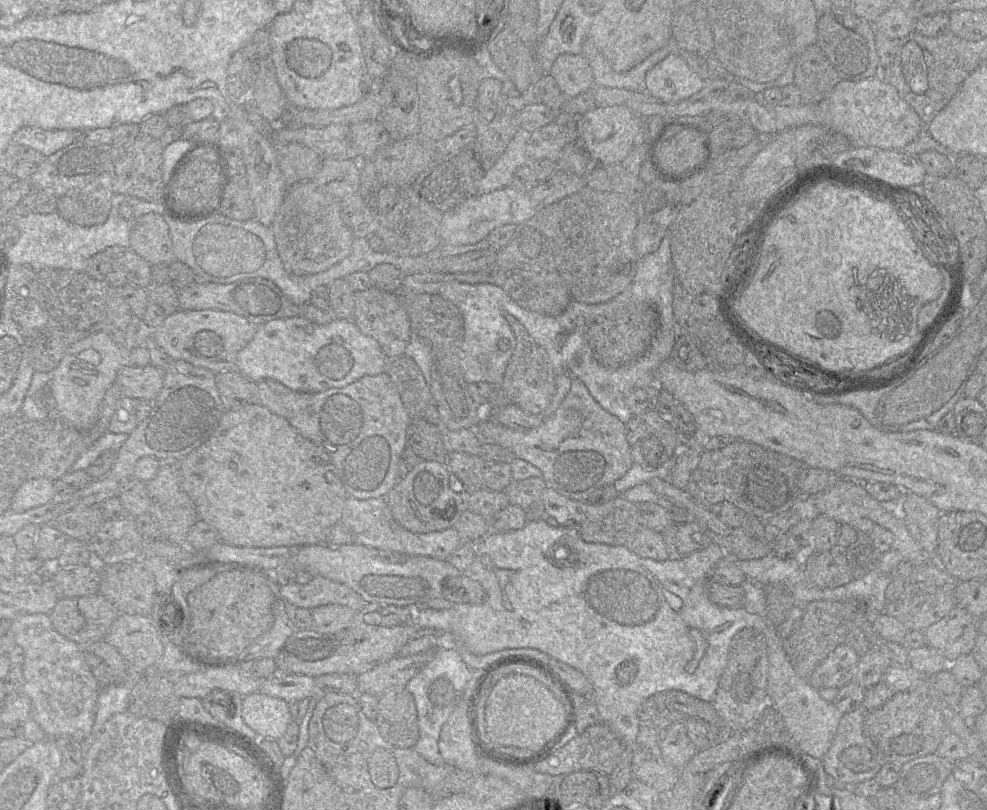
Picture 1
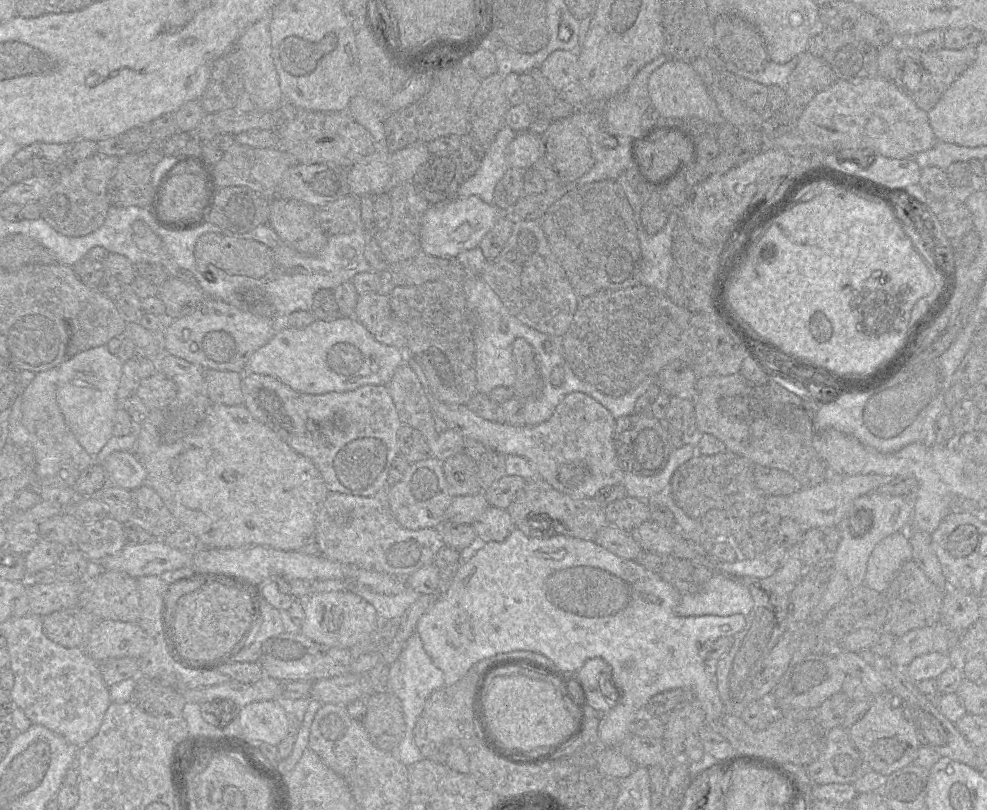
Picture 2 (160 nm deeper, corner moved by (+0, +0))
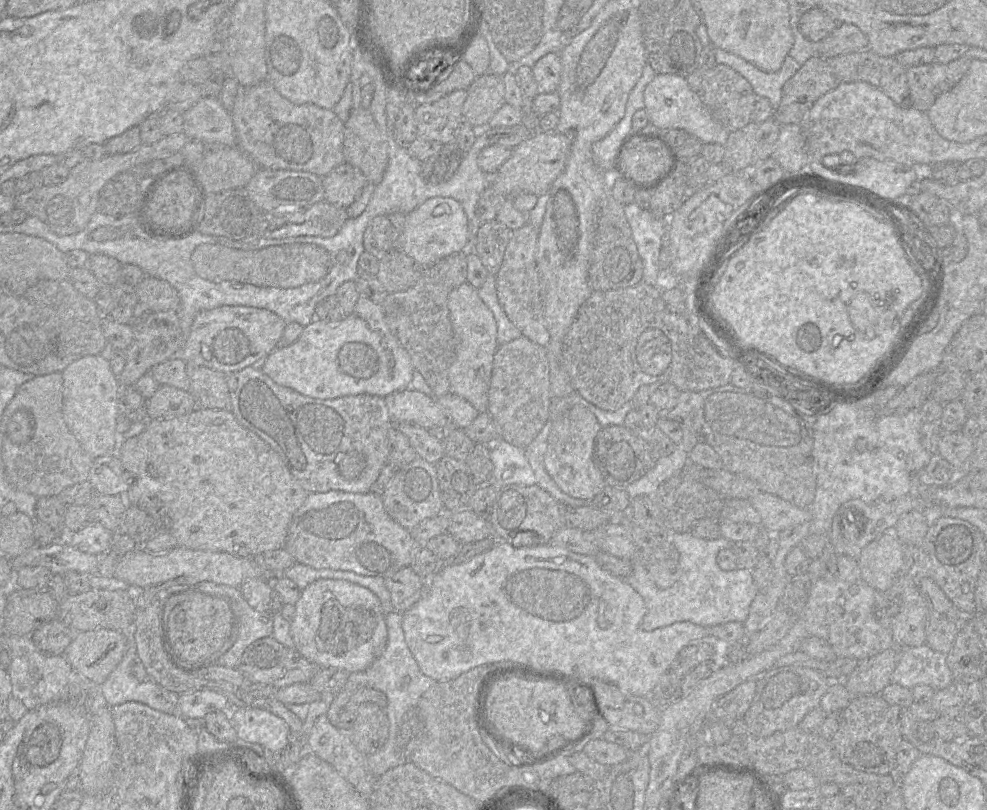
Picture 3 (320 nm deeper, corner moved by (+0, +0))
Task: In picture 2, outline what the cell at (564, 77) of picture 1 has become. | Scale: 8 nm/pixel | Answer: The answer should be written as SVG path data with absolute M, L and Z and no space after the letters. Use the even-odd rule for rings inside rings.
M556 50L542 63L540 70L557 92L572 82L578 82L578 53L576 51Z

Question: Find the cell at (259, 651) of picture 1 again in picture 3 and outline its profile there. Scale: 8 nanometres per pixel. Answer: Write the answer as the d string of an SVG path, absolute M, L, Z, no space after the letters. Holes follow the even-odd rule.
M203 581L192 590L185 587L168 589L162 596L185 591L199 591L224 598L236 617L236 639L234 643L218 660L212 661L211 666L220 665L237 668L244 651L250 644L258 639L271 636L273 633L273 617L267 612L259 612L252 608L238 587Z

